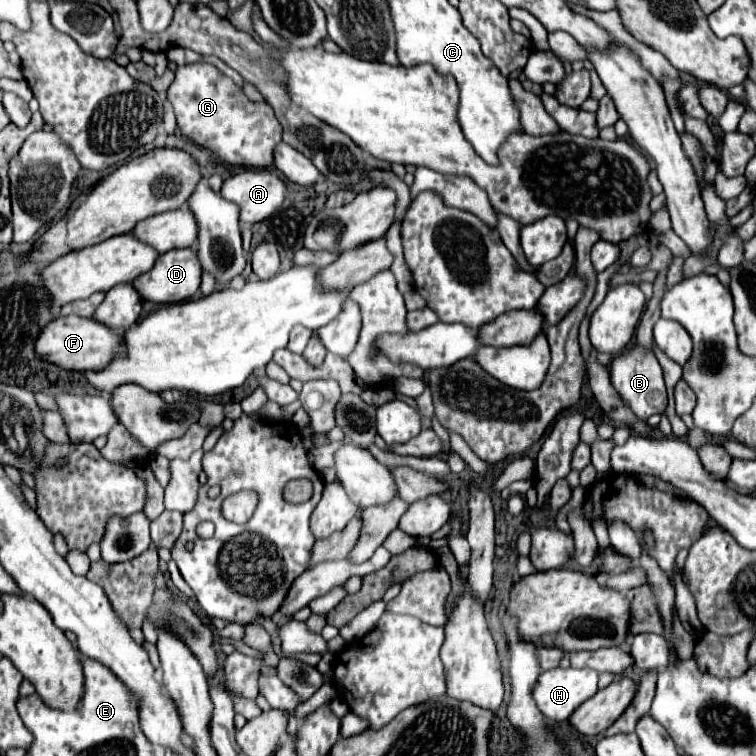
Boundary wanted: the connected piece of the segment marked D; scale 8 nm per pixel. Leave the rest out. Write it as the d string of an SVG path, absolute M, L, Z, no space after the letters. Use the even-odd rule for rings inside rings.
M172 249L168 253L162 253L160 259L156 259L156 265L152 267L152 271L140 275L140 279L134 281L134 287L138 287L138 293L146 301L180 303L190 299L198 291L200 275L202 275L202 267L194 249Z

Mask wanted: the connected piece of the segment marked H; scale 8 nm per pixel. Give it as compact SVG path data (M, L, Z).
M584 667L584 669L552 669L552 671L544 671L540 675L540 683L536 683L536 705L540 707L540 711L544 713L546 719L550 721L568 721L570 715L592 695L596 695L598 691L598 671Z

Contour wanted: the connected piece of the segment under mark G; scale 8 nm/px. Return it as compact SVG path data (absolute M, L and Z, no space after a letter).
M192 63L176 67L176 79L168 87L168 99L174 107L182 135L218 153L232 165L272 165L274 145L282 139L282 127L274 117L272 107L268 103L252 103L234 81L224 77L214 65Z

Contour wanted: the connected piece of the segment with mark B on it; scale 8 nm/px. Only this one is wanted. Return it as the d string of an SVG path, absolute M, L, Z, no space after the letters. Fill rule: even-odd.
M632 347L614 357L610 365L610 381L622 403L642 421L646 421L654 413L662 413L668 405L668 391L662 379L662 367L654 355L644 355L640 347Z

